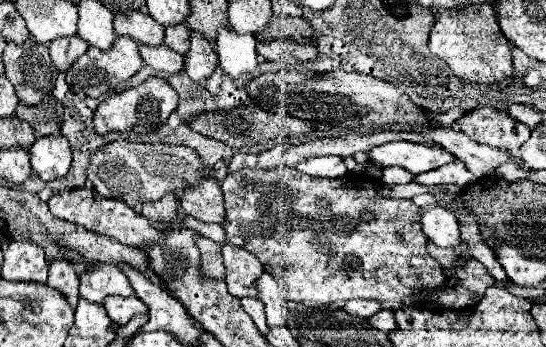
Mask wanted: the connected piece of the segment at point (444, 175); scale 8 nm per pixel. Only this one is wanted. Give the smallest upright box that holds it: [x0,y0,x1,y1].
[414,163,474,187]

